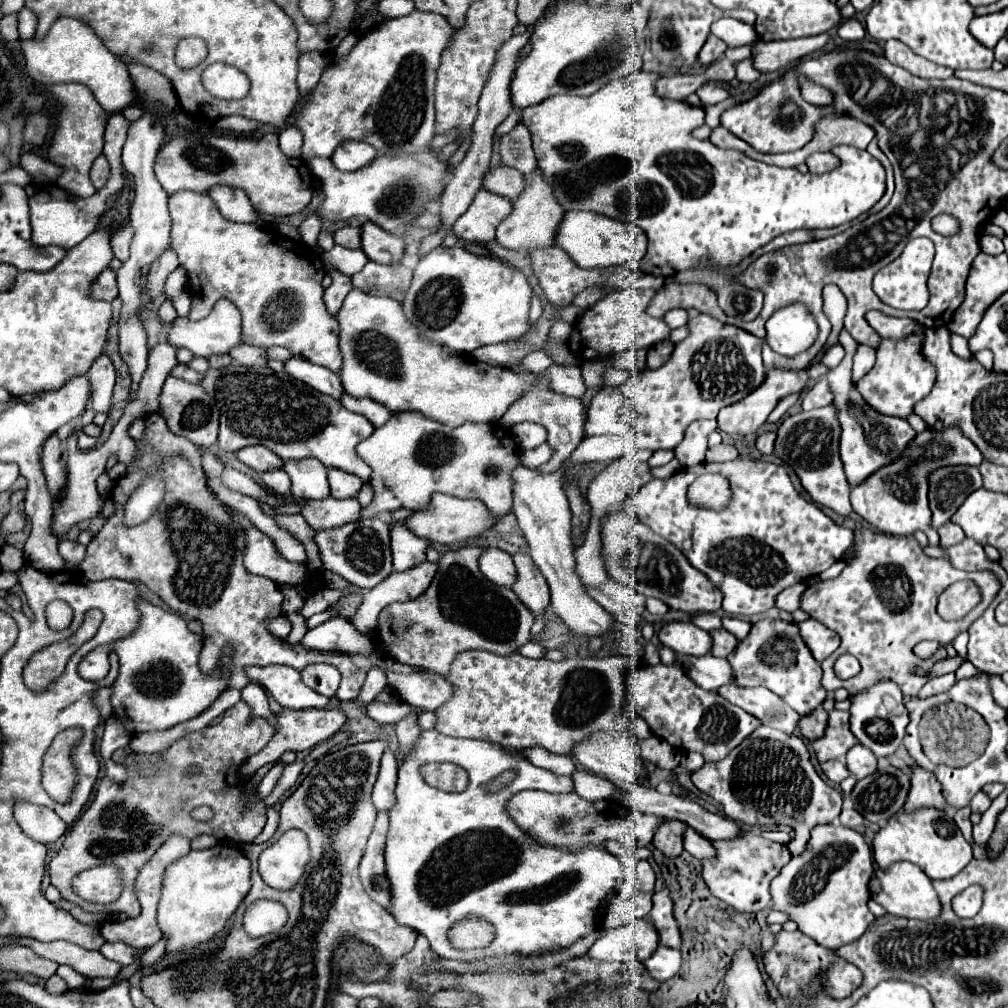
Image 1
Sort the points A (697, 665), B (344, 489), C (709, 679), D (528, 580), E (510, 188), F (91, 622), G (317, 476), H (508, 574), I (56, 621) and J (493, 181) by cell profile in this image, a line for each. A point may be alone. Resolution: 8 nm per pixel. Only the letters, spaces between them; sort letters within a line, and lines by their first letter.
A C
B
D
E J
F
G
H
I

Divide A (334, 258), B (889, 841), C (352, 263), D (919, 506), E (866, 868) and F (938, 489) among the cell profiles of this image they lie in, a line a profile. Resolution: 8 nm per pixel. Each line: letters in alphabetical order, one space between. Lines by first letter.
A C
B
D
E
F

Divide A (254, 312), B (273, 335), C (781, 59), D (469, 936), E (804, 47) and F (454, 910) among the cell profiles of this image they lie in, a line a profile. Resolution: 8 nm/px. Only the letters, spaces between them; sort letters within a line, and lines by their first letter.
A B
C E
D
F

